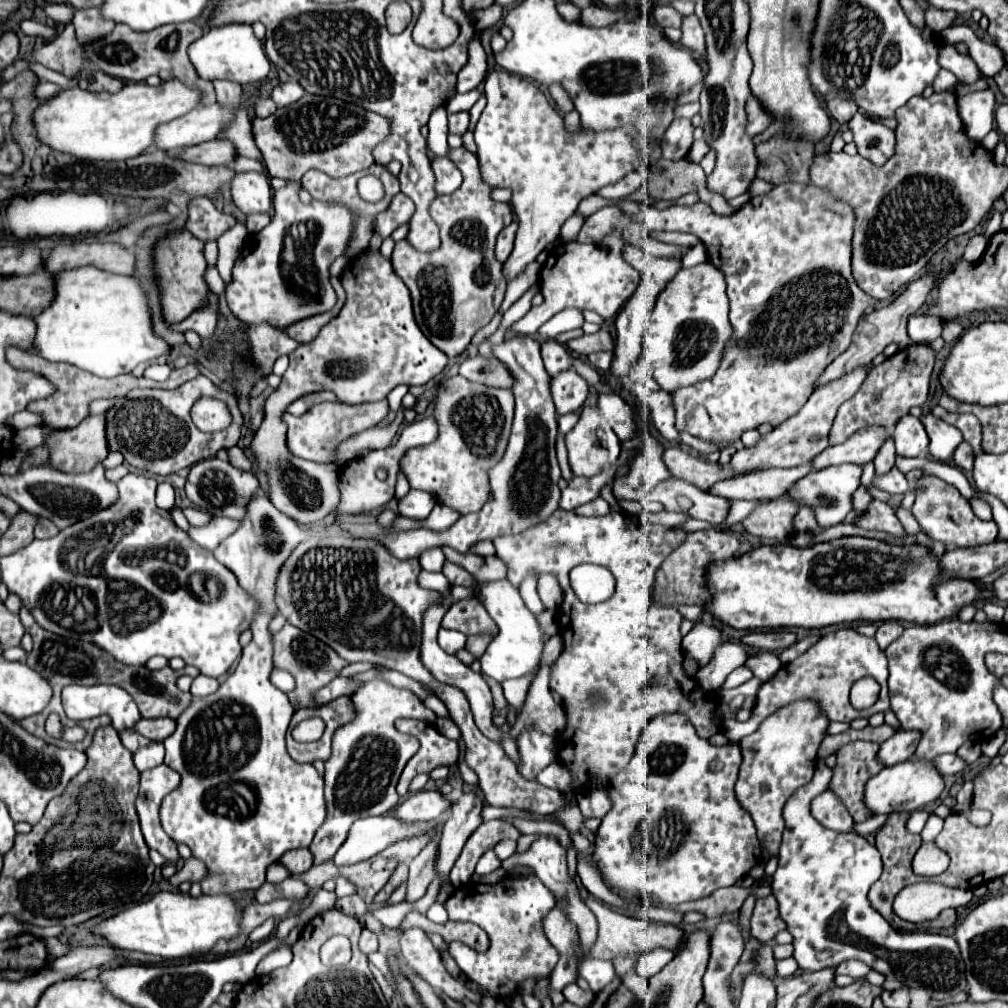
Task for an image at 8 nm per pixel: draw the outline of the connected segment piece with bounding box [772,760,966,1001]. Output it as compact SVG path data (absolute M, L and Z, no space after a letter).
M818 760L814 777L810 785L804 785L802 789L794 791L794 797L786 801L784 809L784 837L780 845L780 863L772 877L772 889L774 897L778 899L780 915L788 925L788 931L794 935L794 959L800 969L804 971L820 971L820 969L834 969L842 961L858 959L872 967L874 971L886 975L888 979L898 979L902 985L908 987L922 987L930 993L932 999L944 1001L960 991L966 991L966 975L964 975L964 961L960 957L958 943L940 933L926 933L926 931L914 931L914 933L902 933L894 931L884 917L880 917L878 911L870 907L868 901L868 889L870 885L880 877L882 873L882 861L880 853L870 845L862 835L858 833L834 833L832 829L826 829L824 825L818 825L818 821L810 813L810 801L828 789L832 779L832 771L824 761Z

